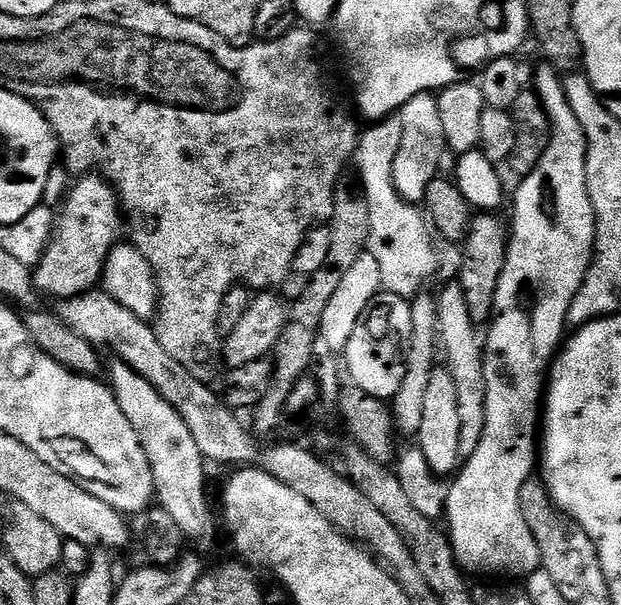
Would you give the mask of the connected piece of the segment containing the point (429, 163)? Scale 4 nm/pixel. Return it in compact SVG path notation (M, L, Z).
M420 92L411 98L399 110L401 122L401 141L399 154L395 154L393 167L393 185L399 194L410 204L417 206L424 201L427 186L438 179L441 159L447 156L445 135L443 134L443 118L439 116L439 106L436 95Z

